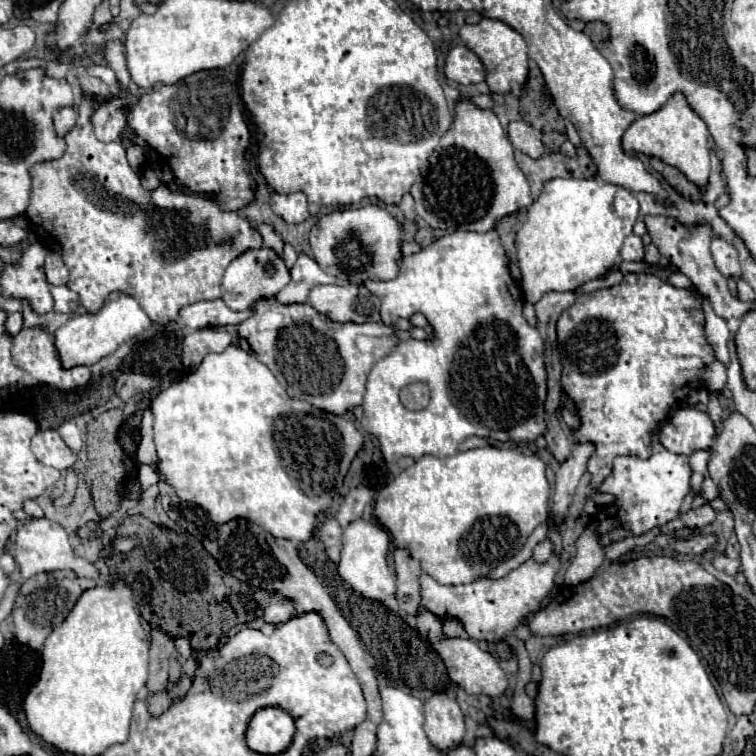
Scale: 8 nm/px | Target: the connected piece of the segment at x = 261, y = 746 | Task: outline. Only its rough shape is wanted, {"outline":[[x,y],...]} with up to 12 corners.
{"outline":[[279,707],[257,711],[247,745],[277,755],[291,745],[295,723]]}

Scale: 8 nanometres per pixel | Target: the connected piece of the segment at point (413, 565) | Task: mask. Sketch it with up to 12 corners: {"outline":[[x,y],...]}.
{"outline":[[395,549],[399,611],[417,615],[421,565]]}

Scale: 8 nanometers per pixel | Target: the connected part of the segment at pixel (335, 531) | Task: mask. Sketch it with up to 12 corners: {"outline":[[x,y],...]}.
{"outline":[[329,517],[319,529],[327,557],[337,563],[343,527]]}

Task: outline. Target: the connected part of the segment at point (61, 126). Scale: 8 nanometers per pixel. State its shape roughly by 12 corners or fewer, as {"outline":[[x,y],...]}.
{"outline":[[65,107],[55,115],[55,131],[63,137],[77,121],[77,111]]}

